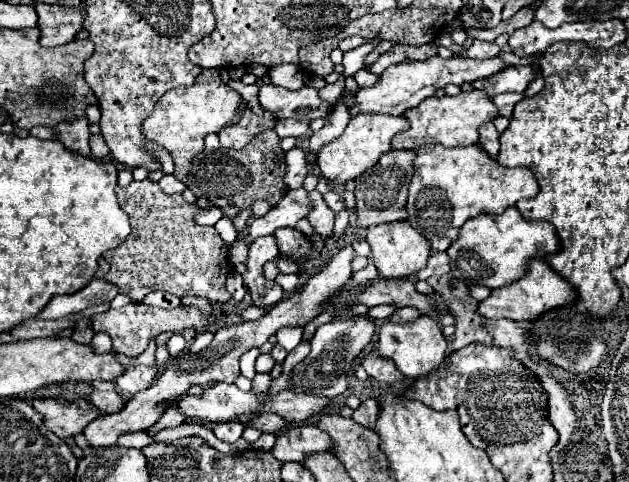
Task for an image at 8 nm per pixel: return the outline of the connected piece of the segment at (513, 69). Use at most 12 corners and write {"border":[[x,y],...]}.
{"border":[[509,66],[473,88],[491,96],[525,92],[537,78],[533,66]]}

